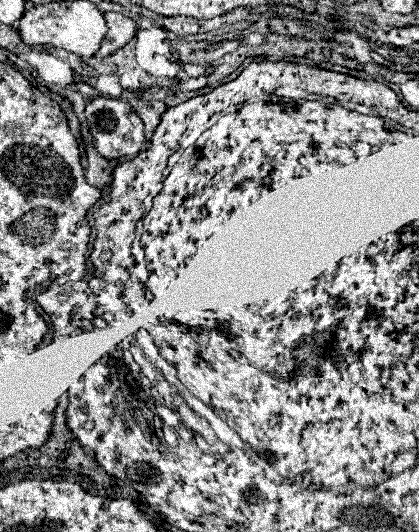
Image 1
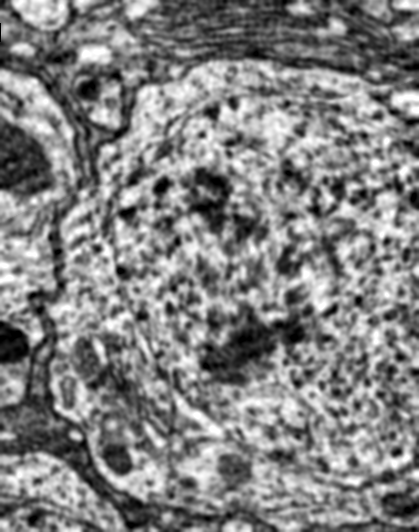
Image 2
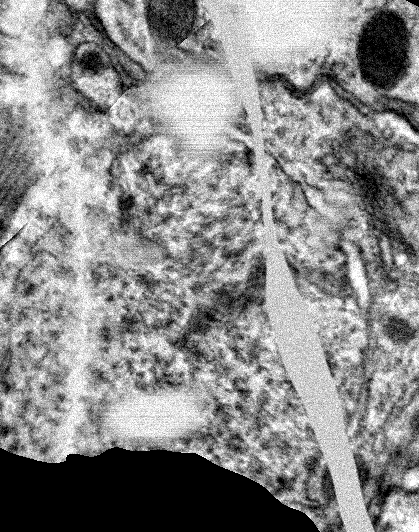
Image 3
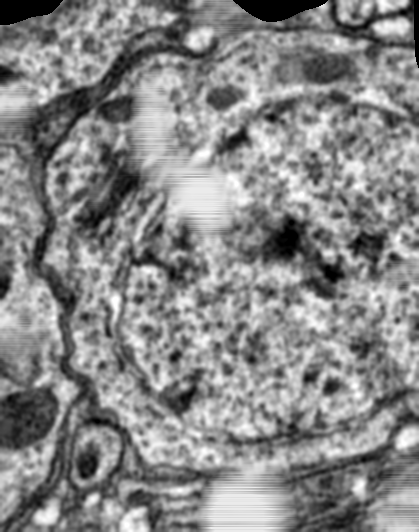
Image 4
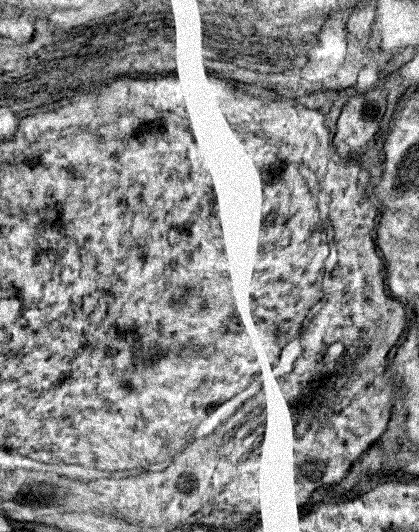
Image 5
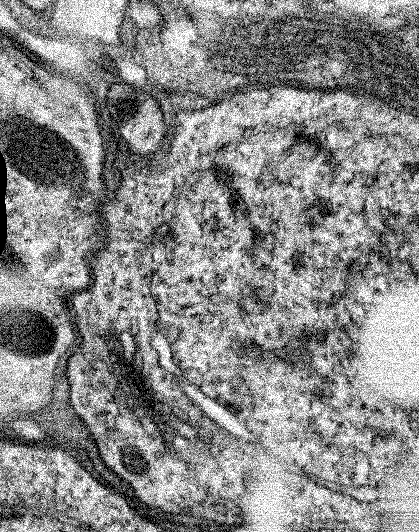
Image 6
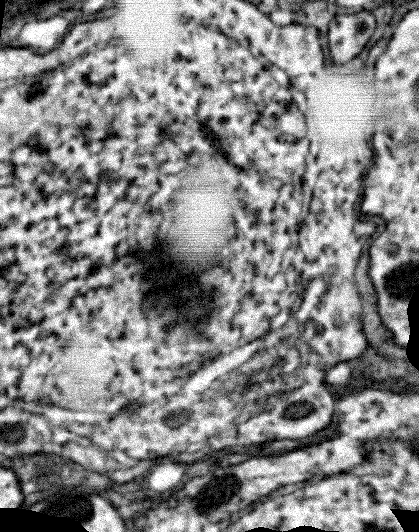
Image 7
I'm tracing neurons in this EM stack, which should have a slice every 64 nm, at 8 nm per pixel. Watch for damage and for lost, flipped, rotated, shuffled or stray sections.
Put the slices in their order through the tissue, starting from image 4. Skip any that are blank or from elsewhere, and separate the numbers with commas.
4, 1, 5, 6, 3, 2, 7

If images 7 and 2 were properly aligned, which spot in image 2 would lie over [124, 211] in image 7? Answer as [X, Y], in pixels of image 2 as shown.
[303, 278]

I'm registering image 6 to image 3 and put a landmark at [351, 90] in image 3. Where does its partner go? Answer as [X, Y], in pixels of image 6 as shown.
[68, 321]

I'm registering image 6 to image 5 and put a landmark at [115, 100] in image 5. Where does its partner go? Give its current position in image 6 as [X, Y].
[343, 113]

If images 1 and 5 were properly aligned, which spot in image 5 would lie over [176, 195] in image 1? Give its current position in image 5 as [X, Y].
[295, 215]

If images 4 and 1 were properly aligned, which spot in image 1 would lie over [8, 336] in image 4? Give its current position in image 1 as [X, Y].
[31, 249]

